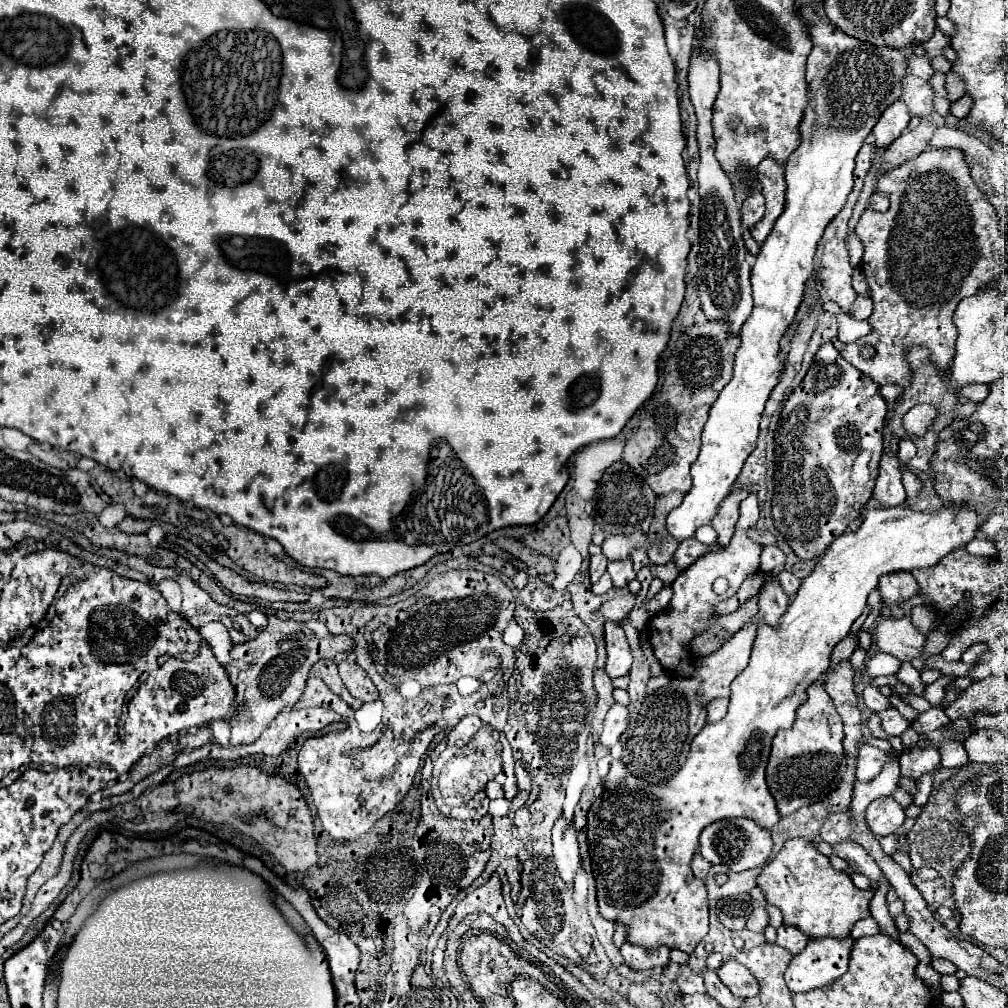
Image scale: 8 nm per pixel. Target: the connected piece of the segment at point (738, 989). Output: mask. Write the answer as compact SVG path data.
M728 959L724 961L724 965L716 971L720 981L736 995L736 997L754 997L758 995L760 987L756 983L756 979L750 975L750 971L740 965L738 961L734 959Z

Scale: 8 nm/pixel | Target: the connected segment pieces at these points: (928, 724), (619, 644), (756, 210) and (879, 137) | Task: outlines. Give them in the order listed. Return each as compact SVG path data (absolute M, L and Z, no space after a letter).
M932 707L913 721L912 728L921 735L926 734L929 731L940 729L948 722L949 718L944 713L944 709Z
M606 623L604 625L604 641L606 641L606 673L610 677L628 675L632 665L632 653L628 647L628 641L624 637L624 631L618 623Z
M752 193L750 197L746 197L746 201L742 203L742 223L746 227L752 227L756 225L762 217L764 217L764 211L766 211L766 199L762 193Z
M904 101L892 103L892 107L888 107L888 111L884 111L884 115L880 117L880 123L876 123L876 127L872 129L874 143L878 147L890 145L908 127L908 121L910 121L910 113L906 103Z

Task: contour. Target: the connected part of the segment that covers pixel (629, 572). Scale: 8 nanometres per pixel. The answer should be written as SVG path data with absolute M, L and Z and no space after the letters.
M626 559L626 561L612 561L608 563L608 573L612 577L612 583L614 587L626 587L632 579L636 579L636 573L632 569L632 561Z

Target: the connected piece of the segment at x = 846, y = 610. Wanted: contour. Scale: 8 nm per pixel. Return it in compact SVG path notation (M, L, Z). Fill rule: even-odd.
M898 505L898 507L890 507L890 509L872 509L866 513L860 529L856 533L846 533L846 535L840 535L830 547L828 551L824 553L822 561L814 567L814 571L802 581L798 593L796 593L796 599L790 603L788 611L784 613L784 617L780 619L780 627L772 629L768 627L764 621L758 621L758 637L754 641L754 649L752 649L752 655L750 655L750 663L748 667L732 681L732 697L730 697L730 707L728 707L728 713L724 719L716 721L716 723L706 723L704 729L694 737L694 741L690 743L690 753L686 757L686 763L680 767L680 771L676 775L672 775L666 783L648 783L636 775L632 775L628 771L628 767L622 763L622 759L616 759L612 761L610 765L610 771L604 779L604 791L602 795L592 803L590 811L588 811L588 823L586 823L586 837L588 837L588 853L590 853L590 861L592 861L592 875L596 879L596 899L598 899L598 909L600 909L600 915L608 921L614 921L614 923L622 923L624 929L626 929L626 941L636 945L636 947L642 947L642 949L658 949L658 947L668 947L668 949L680 949L684 953L692 953L694 947L706 937L708 933L708 901L706 901L706 885L704 881L696 879L692 869L690 869L690 861L692 861L692 855L696 853L698 845L700 845L700 831L704 827L708 827L710 823L716 823L720 819L738 819L738 817L746 817L746 819L752 819L756 825L764 827L764 829L772 829L778 821L780 821L780 813L776 811L776 803L774 803L774 797L770 795L768 791L768 785L766 785L766 763L768 763L768 755L770 755L770 743L772 743L772 737L776 735L778 729L790 729L792 723L794 723L794 717L796 717L796 709L798 705L806 699L806 687L810 683L814 683L826 669L828 669L828 661L830 661L830 653L834 649L834 645L838 641L842 641L848 633L850 633L850 627L852 623L862 615L864 607L866 607L866 599L868 595L878 587L878 579L882 575L888 575L888 573L896 573L896 571L912 571L912 569L918 569L922 565L936 565L944 555L948 555L952 549L956 547L962 547L966 543L970 543L974 537L976 537L976 531L978 531L978 517L972 509L968 507L962 507L962 505L950 505L942 511L936 511L936 513L922 513L922 511L914 511L906 505ZM626 807L626 813L628 817L610 817L614 815L614 809L618 813L618 809Z

